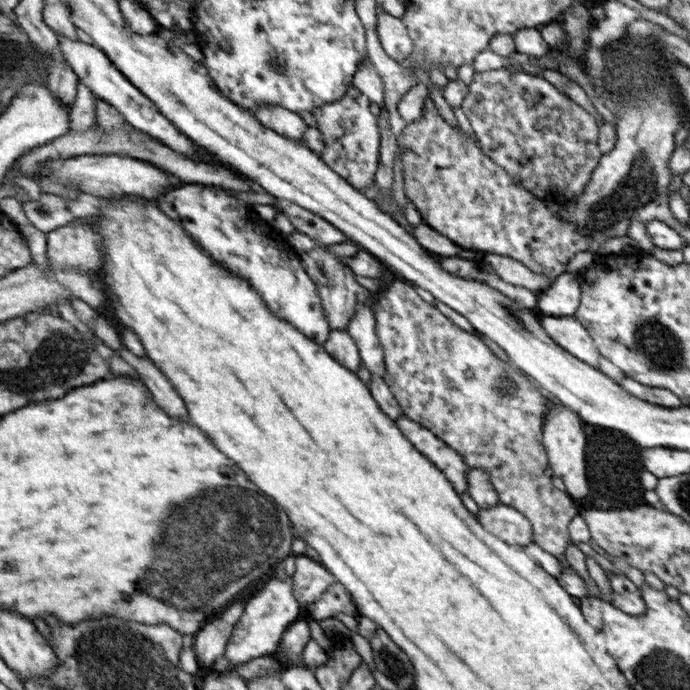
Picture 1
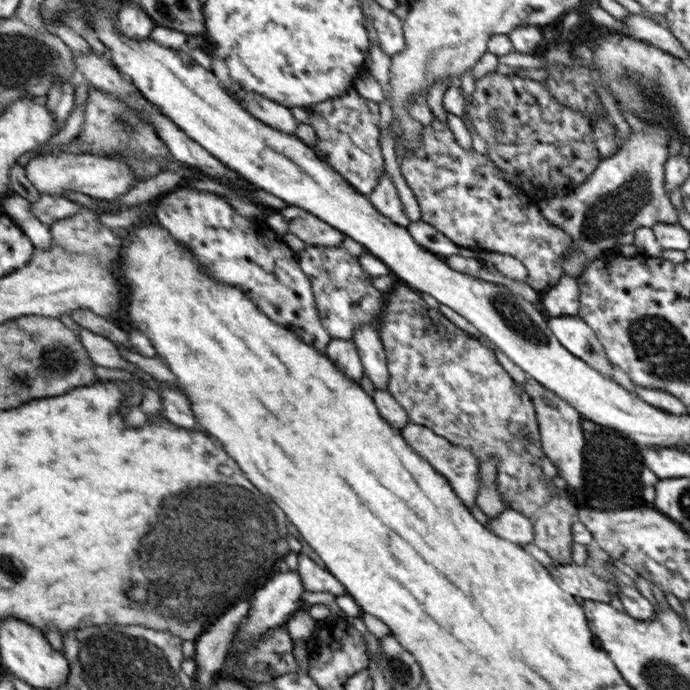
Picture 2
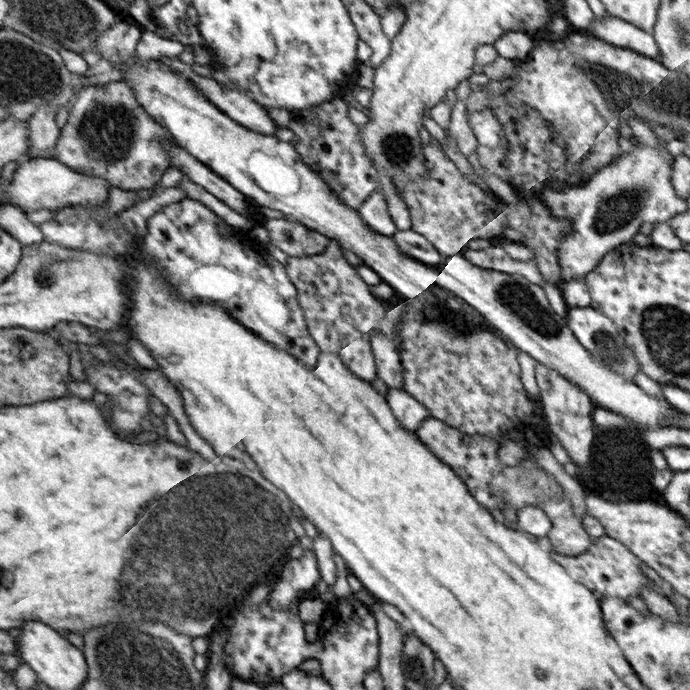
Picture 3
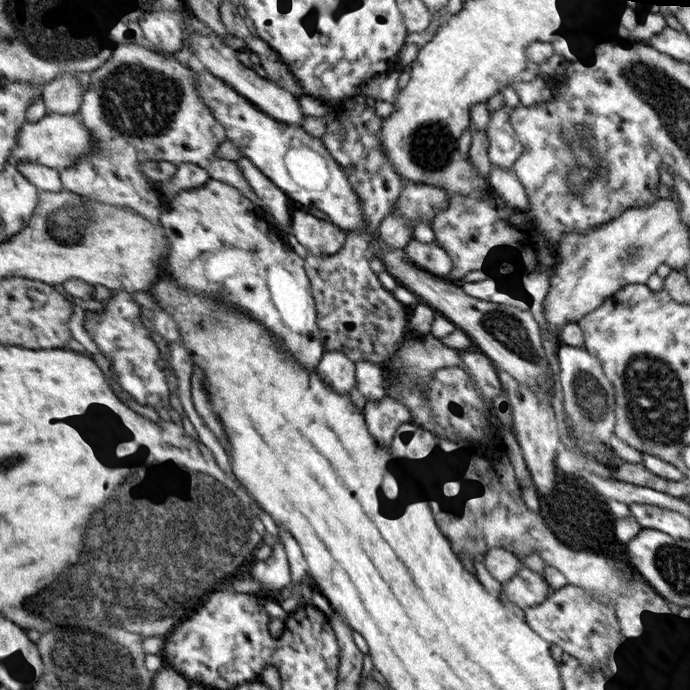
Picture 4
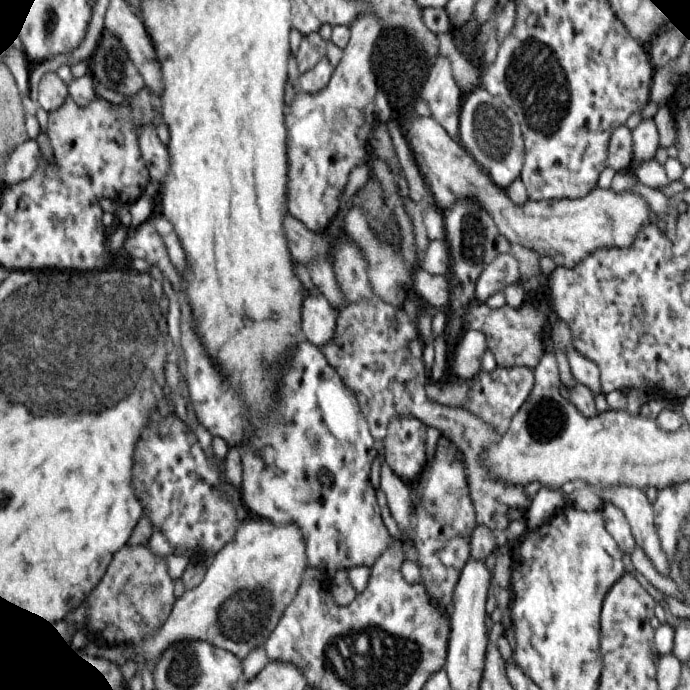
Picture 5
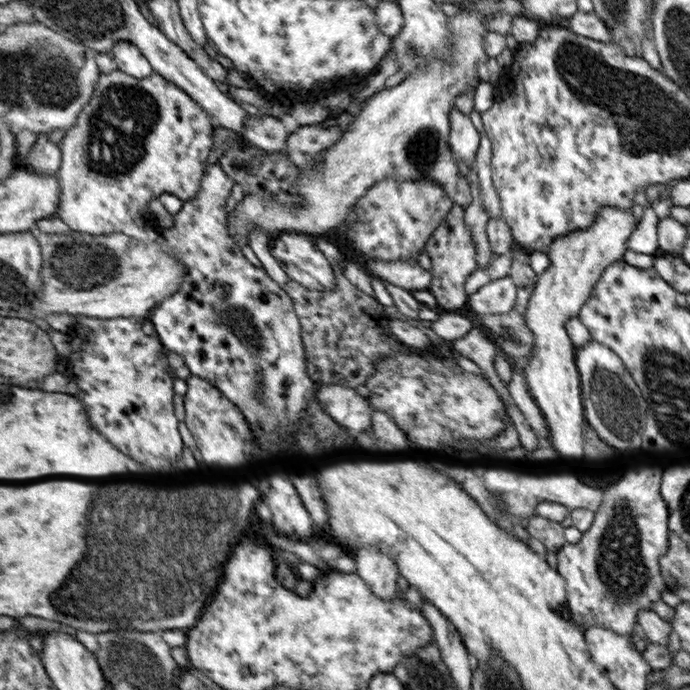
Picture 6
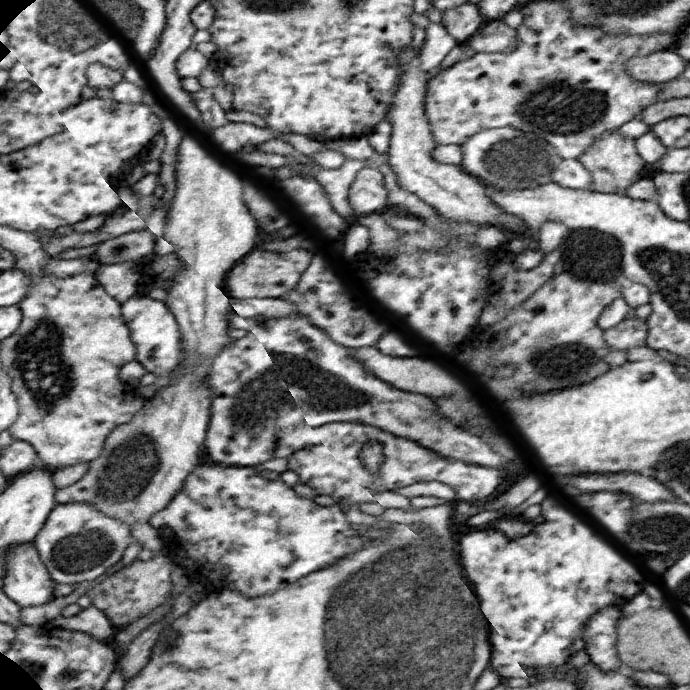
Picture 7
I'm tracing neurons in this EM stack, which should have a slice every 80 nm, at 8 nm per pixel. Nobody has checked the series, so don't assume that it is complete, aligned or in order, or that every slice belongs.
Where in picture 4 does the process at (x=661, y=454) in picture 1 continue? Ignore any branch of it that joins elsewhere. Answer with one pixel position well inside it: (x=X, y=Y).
(x=677, y=526)

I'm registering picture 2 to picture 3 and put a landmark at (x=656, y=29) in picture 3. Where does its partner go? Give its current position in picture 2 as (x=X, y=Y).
(x=667, y=20)

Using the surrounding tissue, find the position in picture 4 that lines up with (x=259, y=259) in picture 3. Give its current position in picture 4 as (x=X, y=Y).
(x=283, y=248)

